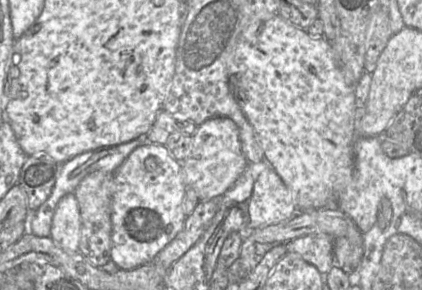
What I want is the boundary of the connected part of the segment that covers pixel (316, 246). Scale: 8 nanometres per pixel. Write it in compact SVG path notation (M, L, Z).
M325 233L299 237L284 244L288 253L298 254L321 274L328 274L335 264L334 239Z

